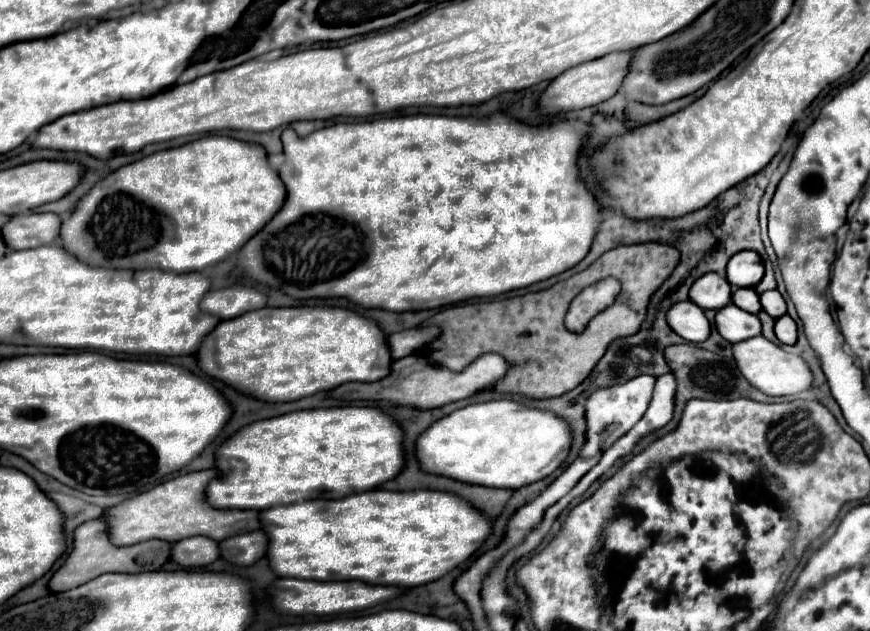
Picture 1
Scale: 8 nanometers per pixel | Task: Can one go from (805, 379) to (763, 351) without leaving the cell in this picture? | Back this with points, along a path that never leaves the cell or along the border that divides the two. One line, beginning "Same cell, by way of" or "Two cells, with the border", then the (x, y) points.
Same cell, by way of (780, 368)

